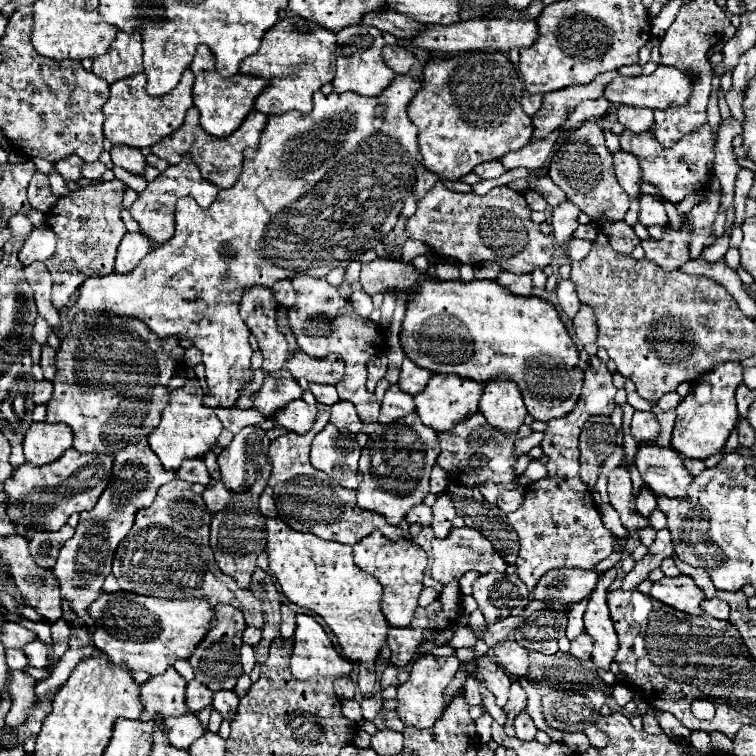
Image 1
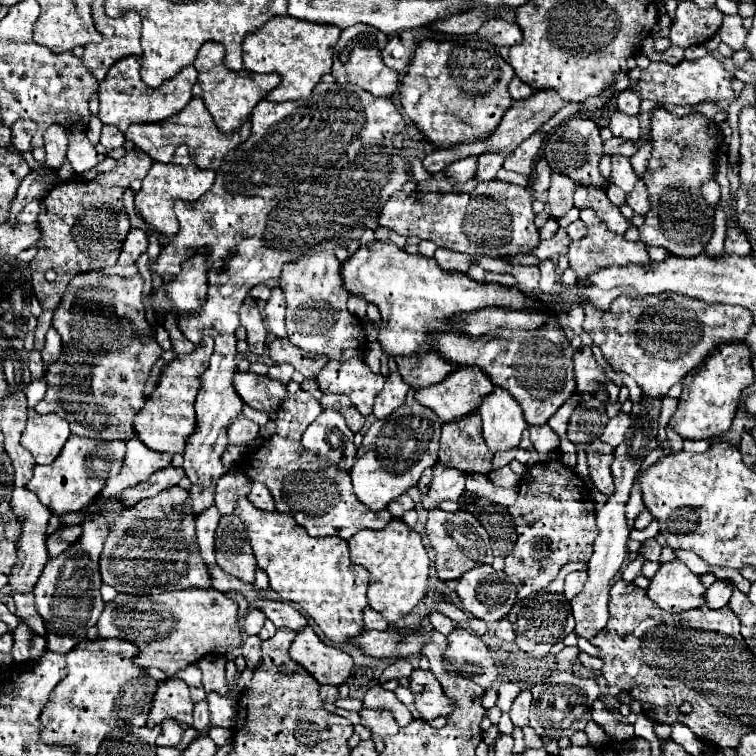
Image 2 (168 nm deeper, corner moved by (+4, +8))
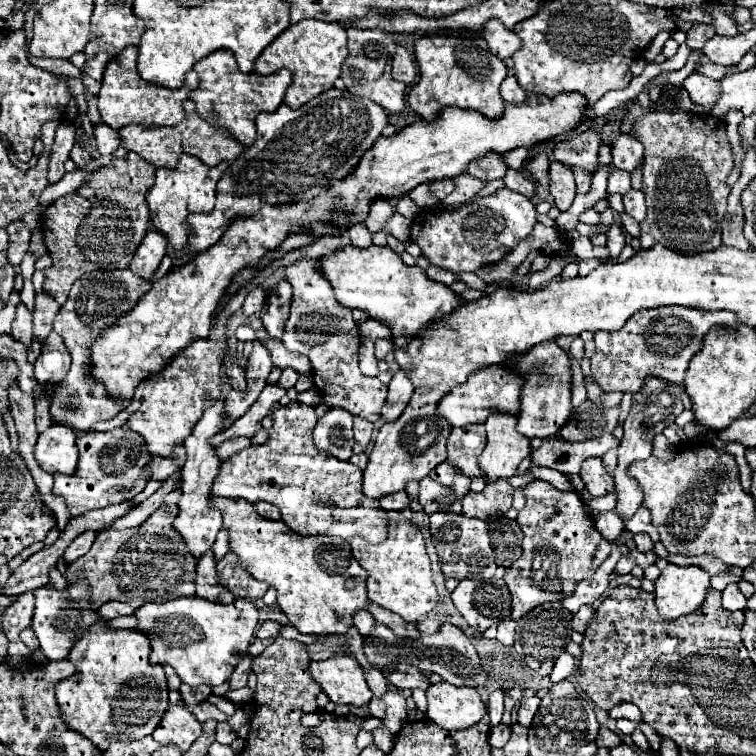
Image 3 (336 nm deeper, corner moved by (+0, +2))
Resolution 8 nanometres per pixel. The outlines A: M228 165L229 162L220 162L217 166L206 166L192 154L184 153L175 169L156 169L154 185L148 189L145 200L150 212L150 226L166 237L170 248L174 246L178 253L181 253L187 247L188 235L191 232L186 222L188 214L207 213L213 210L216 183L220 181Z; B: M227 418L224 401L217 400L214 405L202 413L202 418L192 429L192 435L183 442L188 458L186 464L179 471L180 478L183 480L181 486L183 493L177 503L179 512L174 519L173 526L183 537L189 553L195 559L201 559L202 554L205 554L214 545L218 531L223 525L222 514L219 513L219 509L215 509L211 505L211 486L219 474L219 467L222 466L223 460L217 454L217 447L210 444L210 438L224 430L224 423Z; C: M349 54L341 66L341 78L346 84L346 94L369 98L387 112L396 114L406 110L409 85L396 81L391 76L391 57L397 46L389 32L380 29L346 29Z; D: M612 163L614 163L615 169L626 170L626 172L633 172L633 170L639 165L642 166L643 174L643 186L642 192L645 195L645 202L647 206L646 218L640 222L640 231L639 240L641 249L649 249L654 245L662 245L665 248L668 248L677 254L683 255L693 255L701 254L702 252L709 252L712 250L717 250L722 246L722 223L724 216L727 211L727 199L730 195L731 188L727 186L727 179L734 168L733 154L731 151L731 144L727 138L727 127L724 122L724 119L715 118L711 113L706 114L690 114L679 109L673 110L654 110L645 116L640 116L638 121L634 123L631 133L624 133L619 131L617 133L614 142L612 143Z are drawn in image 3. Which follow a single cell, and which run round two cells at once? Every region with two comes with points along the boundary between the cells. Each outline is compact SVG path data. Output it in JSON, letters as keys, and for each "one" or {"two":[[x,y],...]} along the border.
{"A":"one","B":"one","C":"one","D":{"two":[[631,132],[643,145],[641,164]]}}

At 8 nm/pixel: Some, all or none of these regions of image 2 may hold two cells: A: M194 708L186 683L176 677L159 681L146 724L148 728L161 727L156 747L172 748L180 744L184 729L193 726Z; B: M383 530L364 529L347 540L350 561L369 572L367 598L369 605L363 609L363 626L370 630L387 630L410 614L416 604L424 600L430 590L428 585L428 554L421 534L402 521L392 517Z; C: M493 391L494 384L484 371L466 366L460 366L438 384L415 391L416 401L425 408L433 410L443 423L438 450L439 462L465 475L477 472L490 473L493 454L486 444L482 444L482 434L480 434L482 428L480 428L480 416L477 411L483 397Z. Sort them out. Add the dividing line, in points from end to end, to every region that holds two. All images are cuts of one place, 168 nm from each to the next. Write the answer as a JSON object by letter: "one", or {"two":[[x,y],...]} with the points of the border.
{"A":{"two":[[161,726],[167,718],[170,718],[183,729]]},"B":{"two":[[368,605],[377,611],[389,625]]},"C":{"two":[[476,412],[474,411],[453,421],[443,423]]}}

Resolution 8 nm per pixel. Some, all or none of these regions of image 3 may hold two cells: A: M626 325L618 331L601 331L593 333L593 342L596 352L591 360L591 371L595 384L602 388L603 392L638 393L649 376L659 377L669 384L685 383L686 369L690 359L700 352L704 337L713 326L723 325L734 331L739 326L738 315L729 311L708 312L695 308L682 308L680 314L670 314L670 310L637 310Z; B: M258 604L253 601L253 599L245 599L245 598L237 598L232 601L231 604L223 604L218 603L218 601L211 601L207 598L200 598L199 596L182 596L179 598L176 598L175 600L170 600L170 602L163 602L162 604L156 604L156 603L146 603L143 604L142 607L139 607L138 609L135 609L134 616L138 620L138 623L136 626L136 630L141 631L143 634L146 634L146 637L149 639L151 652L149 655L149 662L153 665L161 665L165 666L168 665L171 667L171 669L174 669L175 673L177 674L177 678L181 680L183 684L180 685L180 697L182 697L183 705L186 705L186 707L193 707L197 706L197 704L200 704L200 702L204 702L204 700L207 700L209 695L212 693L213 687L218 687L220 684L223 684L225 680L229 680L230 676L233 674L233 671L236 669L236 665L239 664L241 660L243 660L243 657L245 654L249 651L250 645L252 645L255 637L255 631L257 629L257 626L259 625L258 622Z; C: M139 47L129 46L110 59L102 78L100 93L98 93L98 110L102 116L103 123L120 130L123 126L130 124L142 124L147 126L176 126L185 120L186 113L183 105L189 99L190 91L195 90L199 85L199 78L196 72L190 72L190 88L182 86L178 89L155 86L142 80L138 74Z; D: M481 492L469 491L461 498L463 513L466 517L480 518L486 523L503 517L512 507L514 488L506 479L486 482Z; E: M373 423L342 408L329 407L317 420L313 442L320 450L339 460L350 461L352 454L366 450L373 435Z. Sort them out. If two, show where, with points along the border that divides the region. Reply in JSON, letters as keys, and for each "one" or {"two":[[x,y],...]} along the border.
{"A":"one","B":{"two":[[183,684],[186,683],[194,686],[206,683],[212,687]]},"C":"one","D":"one","E":{"two":[[353,417],[353,443],[351,447],[353,453]]}}

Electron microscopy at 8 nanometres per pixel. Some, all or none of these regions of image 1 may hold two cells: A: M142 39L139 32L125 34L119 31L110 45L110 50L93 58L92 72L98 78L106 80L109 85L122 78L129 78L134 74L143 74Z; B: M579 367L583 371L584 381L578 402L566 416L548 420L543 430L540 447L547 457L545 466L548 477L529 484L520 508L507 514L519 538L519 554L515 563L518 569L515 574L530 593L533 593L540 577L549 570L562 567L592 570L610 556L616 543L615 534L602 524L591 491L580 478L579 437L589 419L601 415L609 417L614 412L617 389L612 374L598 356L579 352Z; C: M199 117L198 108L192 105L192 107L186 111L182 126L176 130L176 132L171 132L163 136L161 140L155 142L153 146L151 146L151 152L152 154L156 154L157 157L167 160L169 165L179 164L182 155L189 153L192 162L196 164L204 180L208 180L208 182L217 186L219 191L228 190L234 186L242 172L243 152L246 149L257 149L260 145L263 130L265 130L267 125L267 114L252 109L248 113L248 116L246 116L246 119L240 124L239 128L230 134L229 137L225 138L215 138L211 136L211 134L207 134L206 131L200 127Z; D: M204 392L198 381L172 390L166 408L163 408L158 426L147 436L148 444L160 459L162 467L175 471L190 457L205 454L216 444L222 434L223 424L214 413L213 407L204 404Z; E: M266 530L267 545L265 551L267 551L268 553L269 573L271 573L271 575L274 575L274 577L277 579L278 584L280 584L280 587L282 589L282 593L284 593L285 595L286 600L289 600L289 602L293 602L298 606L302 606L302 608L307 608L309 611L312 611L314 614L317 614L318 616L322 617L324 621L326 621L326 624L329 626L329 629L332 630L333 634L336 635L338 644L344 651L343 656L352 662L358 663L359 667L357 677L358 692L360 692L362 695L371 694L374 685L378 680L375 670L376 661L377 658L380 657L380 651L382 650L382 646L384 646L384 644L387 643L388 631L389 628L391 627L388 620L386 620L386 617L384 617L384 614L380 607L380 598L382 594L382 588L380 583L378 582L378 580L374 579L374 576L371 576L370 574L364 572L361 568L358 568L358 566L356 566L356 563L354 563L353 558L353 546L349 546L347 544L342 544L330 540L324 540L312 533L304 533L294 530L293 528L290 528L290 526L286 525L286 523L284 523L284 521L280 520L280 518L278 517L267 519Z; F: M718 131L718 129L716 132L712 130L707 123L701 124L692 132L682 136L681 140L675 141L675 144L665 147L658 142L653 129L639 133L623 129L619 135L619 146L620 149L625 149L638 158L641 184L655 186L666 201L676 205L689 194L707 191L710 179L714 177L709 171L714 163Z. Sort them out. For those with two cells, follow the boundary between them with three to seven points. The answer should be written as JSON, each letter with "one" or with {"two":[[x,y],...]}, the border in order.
{"A":"one","B":"one","C":"one","D":"one","E":"one","F":"one"}

